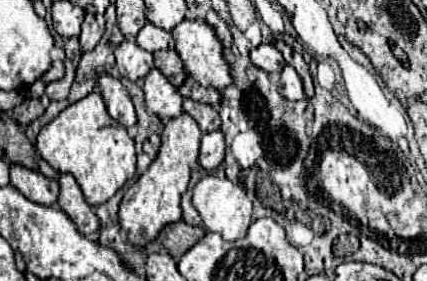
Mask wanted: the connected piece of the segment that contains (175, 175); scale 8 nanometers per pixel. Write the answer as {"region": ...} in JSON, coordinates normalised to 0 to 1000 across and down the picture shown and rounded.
{"region":[[[426,402],[422,416],[398,423],[384,445],[379,516],[370,530],[365,566],[351,580],[342,616],[333,616],[328,637],[295,680],[281,722],[281,801],[295,822],[300,858],[309,872],[328,872],[328,879],[342,872],[347,858],[370,843],[384,801],[412,794],[426,779],[422,694],[436,680],[450,587],[459,587],[464,573],[468,488],[473,488],[473,466],[440,402]]]}

